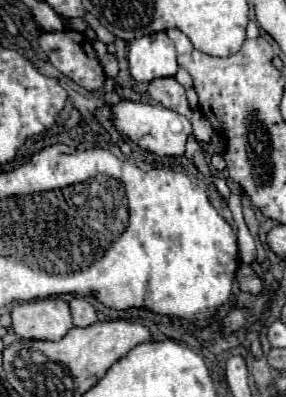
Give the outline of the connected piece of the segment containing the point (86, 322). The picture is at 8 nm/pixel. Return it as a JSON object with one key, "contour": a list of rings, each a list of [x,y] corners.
{"contour":[[[75,296],[71,302],[71,314],[73,314],[73,324],[75,326],[91,326],[97,322],[97,310],[81,296]]]}

